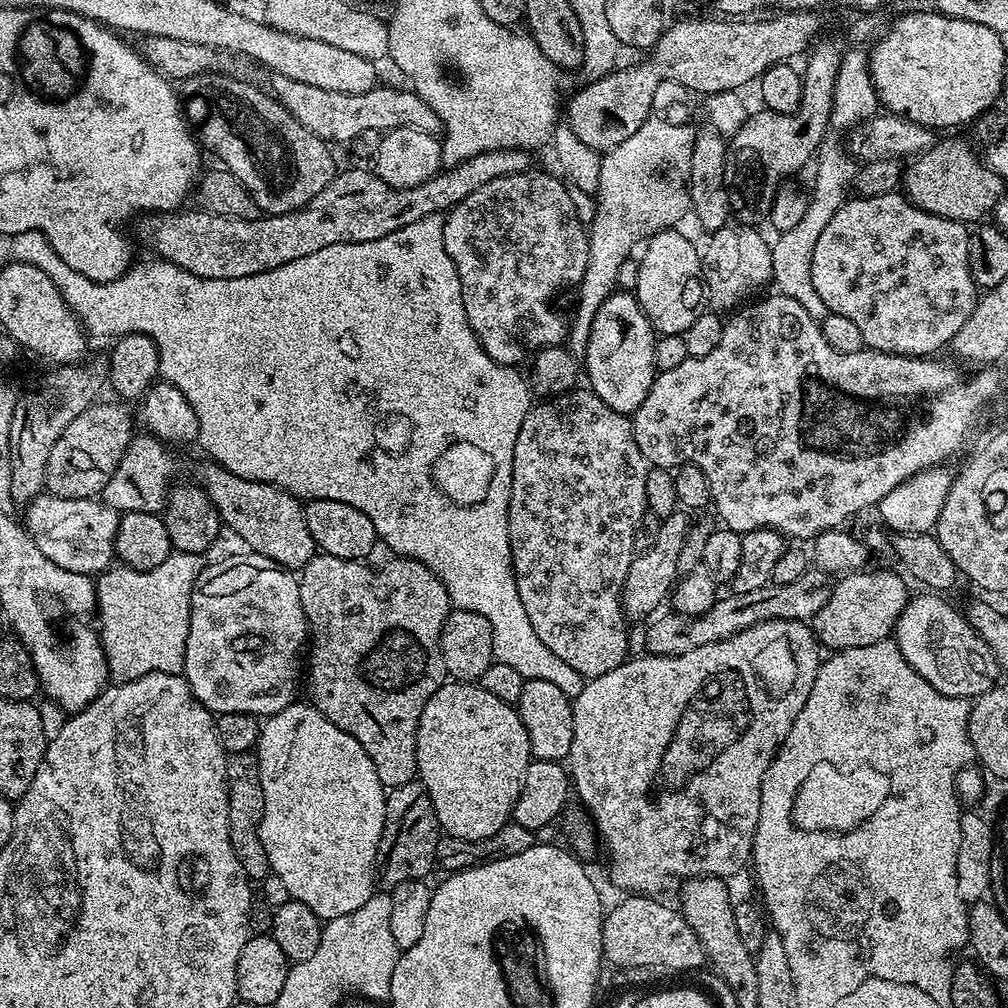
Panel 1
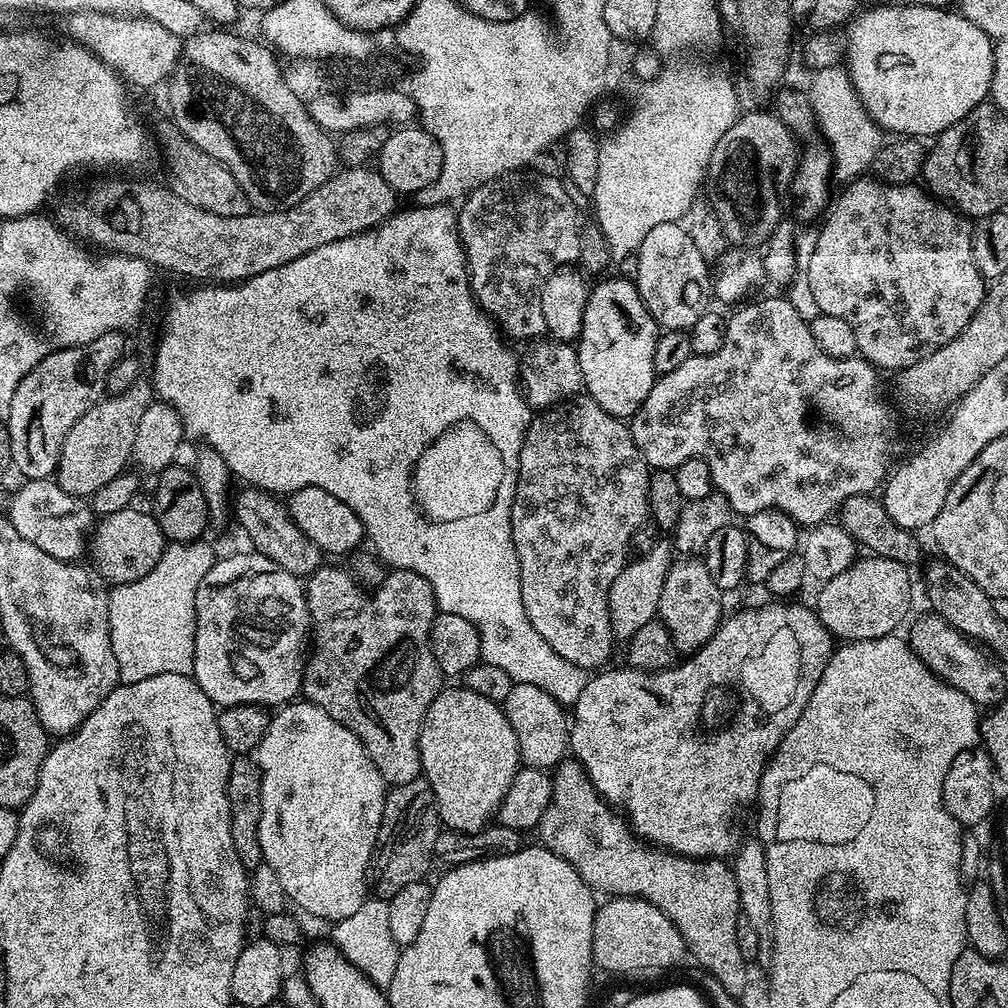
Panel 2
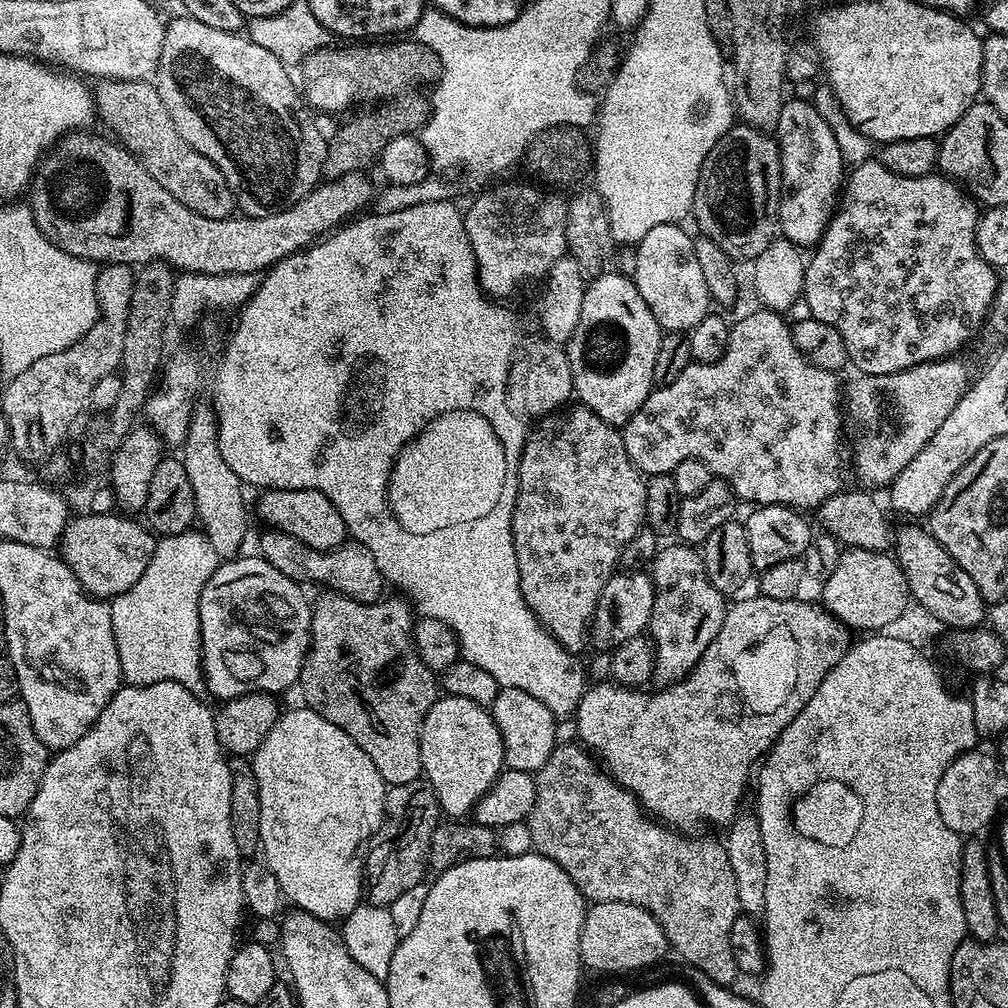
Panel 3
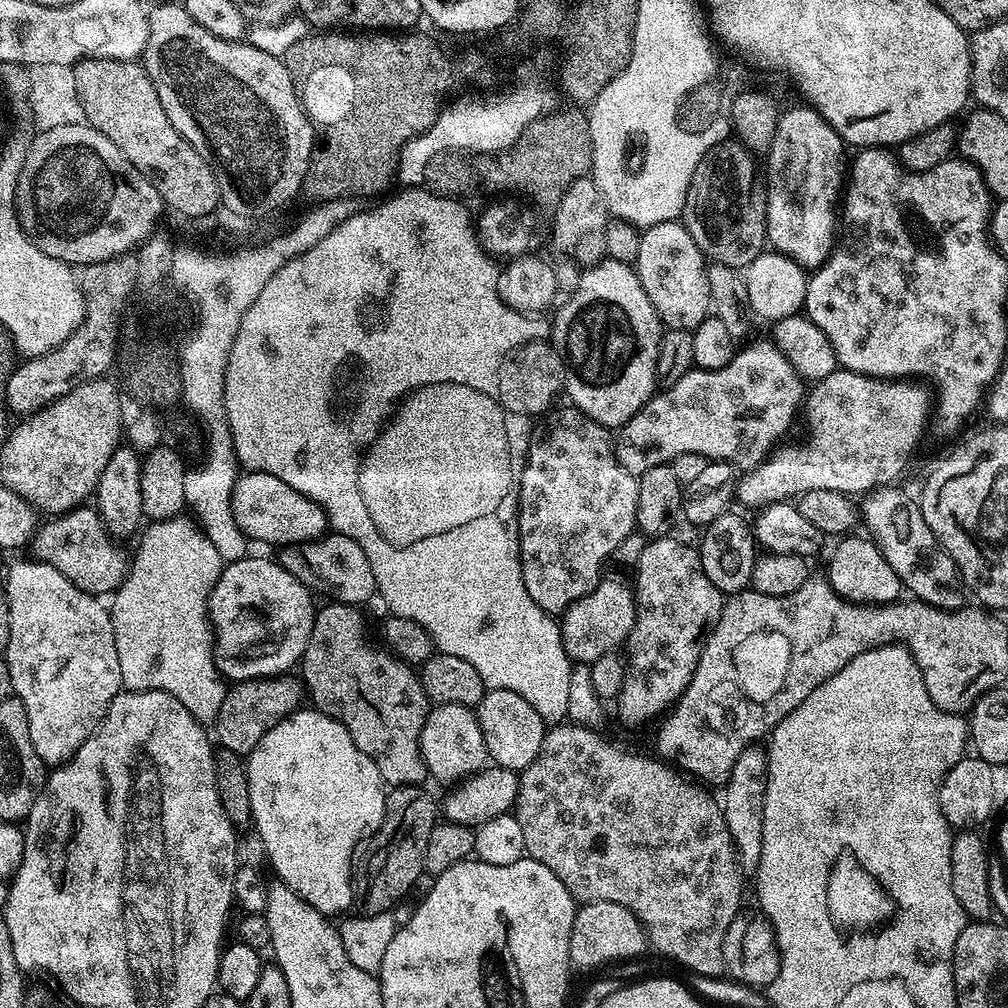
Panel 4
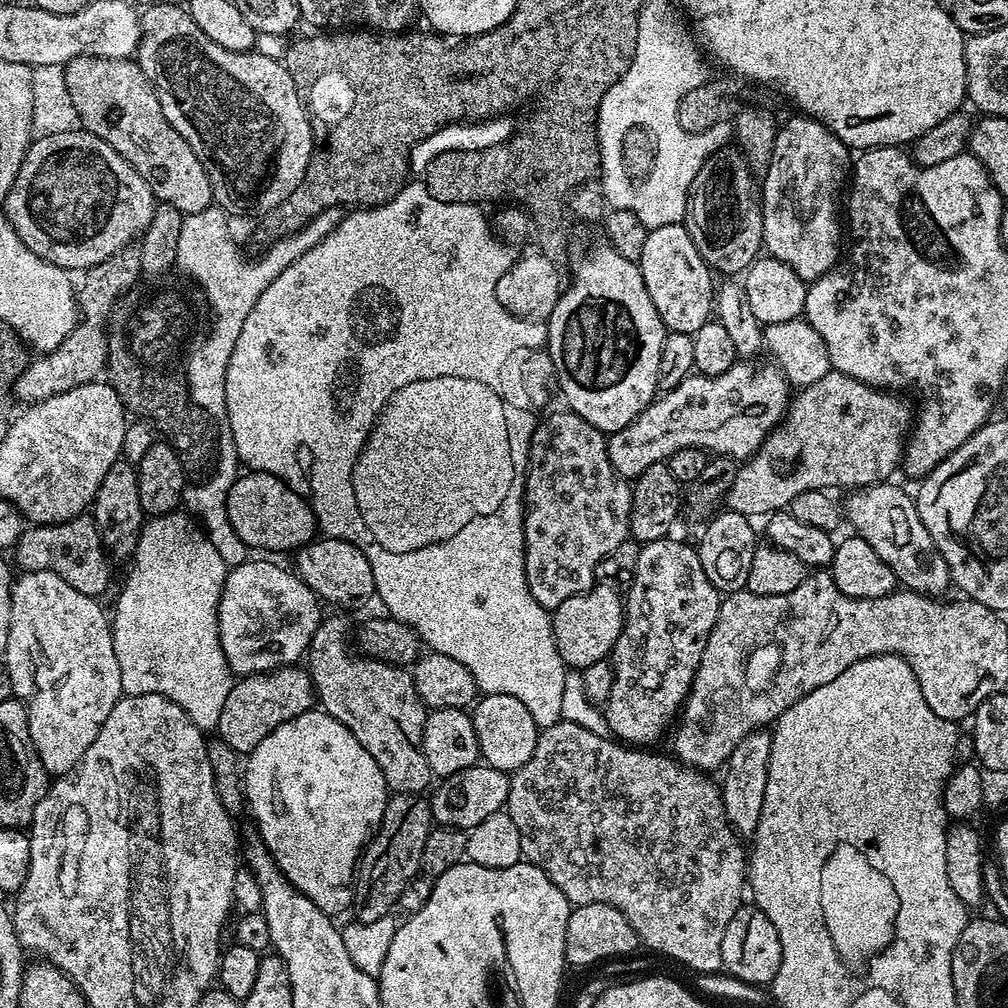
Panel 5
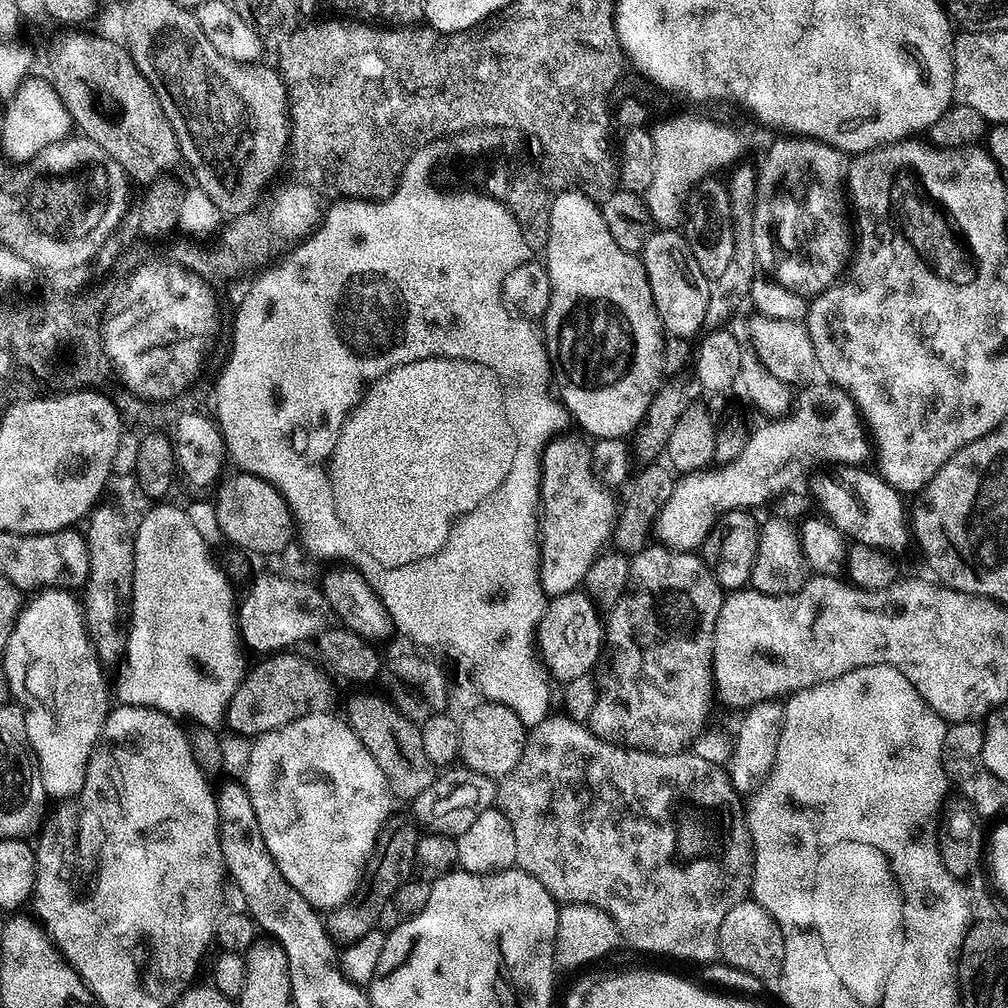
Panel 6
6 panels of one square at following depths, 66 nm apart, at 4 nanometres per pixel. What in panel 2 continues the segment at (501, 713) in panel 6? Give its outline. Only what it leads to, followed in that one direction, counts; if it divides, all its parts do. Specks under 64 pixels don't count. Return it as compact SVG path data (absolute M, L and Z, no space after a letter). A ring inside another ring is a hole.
M513 683L502 707L518 738L521 761L530 768L555 769L570 752L570 716L565 705L542 690L542 686Z

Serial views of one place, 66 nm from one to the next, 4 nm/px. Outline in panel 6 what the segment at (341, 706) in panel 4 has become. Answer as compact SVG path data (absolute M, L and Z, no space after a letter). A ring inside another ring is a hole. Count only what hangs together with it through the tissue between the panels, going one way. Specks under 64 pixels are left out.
M360 692L349 698L346 719L354 734L358 734L358 742L362 742L362 746L370 750L370 758L378 762L393 797L397 801L411 802L436 781L438 768L430 762L430 758L426 758L420 724L410 719L399 704L389 697L388 700L384 696L375 696L372 692Z

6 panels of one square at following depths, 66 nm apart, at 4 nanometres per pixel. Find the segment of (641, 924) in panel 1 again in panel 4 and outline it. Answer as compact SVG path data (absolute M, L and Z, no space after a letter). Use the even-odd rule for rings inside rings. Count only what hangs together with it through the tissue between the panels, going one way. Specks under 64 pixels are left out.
M589 900L577 907L574 930L570 930L570 958L577 969L600 968L615 960L632 960L648 947L647 932L626 906L618 906L618 902Z

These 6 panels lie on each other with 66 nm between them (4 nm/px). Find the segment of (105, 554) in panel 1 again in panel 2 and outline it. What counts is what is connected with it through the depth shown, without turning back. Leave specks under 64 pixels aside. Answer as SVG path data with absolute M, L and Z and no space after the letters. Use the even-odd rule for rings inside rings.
M52 478L25 479L21 484L21 488L16 492L16 497L9 502L8 509L6 509L7 518L14 526L14 530L18 530L18 534L22 534L22 538L26 538L26 542L34 542L34 546L38 546L38 550L46 550L46 554L50 554L54 558L69 562L79 561L80 555L83 552L85 555L86 549L89 547L90 533L94 528L94 513L91 503L79 496L66 494L66 490L62 490Z

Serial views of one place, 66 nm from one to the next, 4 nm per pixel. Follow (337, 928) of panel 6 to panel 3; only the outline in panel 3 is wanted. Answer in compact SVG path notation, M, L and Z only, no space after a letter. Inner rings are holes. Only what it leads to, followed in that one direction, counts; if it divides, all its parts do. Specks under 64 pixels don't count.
M421 778L405 784L394 784L387 789L384 798L384 820L380 829L370 841L368 852L368 880L366 876L366 900L370 904L395 905L395 900L400 900L411 888L416 888L423 878L424 872L429 871L428 851L430 838L434 834L437 824L441 823L442 813L440 804L436 801L434 790L428 781Z

